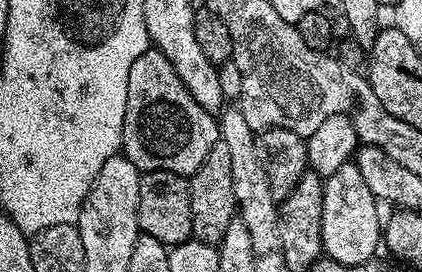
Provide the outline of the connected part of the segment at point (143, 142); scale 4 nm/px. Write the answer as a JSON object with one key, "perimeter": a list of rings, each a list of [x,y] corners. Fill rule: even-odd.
{"perimeter":[[[149,46],[145,52],[138,54],[134,66],[130,66],[130,82],[126,86],[123,155],[134,162],[141,173],[170,170],[191,178],[198,166],[206,162],[206,154],[210,154],[219,139],[217,117],[191,97],[170,59],[155,46]]]}

